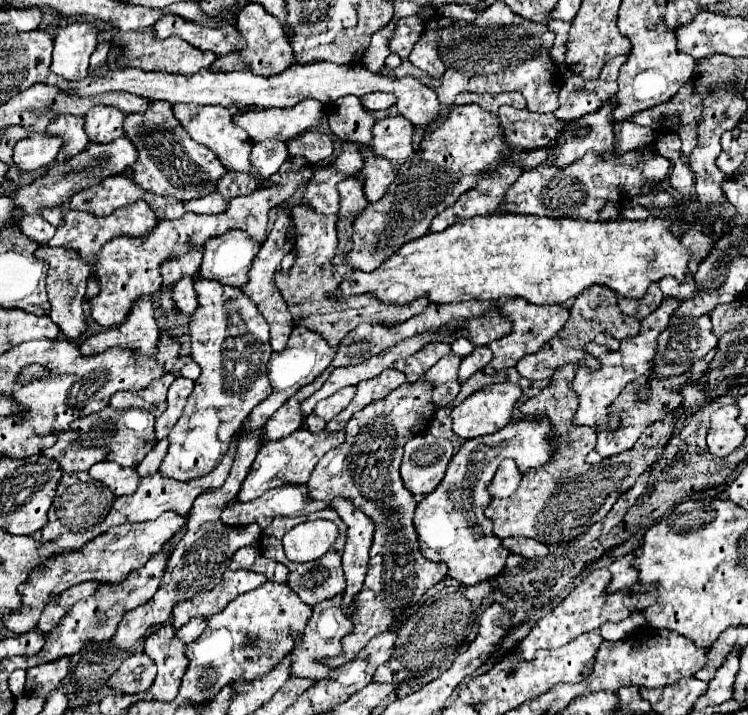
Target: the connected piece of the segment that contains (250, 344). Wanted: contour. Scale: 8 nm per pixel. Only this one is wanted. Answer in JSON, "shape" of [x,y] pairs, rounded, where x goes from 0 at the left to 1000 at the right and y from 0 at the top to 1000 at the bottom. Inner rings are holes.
{"shape":[[[259,386],[265,431],[254,450],[257,501],[270,515],[267,529],[243,573],[241,587],[227,601],[227,627],[214,652],[214,663],[233,671],[259,671],[281,663],[302,635],[310,610],[340,568],[358,557],[364,540],[358,534],[356,509],[361,503],[358,453],[345,431],[321,403]]]}

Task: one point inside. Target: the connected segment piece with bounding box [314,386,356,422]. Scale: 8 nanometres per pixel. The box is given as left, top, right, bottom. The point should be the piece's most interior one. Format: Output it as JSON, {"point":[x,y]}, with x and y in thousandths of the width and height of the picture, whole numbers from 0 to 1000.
{"point":[437,572]}

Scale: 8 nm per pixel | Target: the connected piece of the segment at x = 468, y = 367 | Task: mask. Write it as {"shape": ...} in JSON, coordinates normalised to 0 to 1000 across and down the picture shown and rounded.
{"shape":[[[652,484],[634,487],[631,495],[618,501],[618,509],[615,509],[615,534],[623,534],[634,520],[644,517],[655,503],[658,503],[658,495],[655,495]]]}

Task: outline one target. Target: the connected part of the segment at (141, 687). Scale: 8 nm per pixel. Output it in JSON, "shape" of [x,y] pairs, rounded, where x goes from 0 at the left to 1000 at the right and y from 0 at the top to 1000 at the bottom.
{"shape":[[[176,915],[168,920],[160,934],[142,951],[139,957],[155,968],[168,968],[168,971],[182,971],[193,968],[203,959],[209,948],[209,931],[201,926],[195,915]]]}

